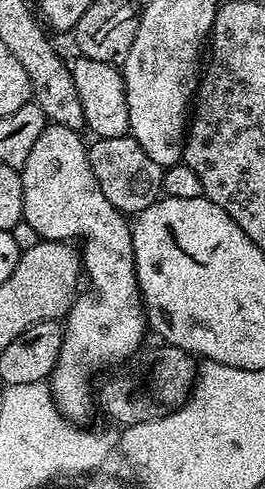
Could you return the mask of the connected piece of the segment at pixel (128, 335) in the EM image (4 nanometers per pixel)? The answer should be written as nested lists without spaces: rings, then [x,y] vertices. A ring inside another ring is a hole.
[[[48,124],[45,132],[41,132],[41,136],[37,136],[37,144],[33,144],[33,149],[29,152],[29,160],[25,160],[21,171],[23,175],[23,221],[28,222],[39,233],[40,239],[52,244],[67,244],[72,241],[70,238],[80,238],[83,241],[83,246],[81,245],[81,266],[85,271],[86,277],[87,274],[91,277],[91,291],[88,294],[80,293],[76,297],[75,303],[71,305],[71,311],[68,312],[63,322],[63,343],[61,344],[59,359],[49,379],[51,394],[55,398],[57,408],[76,424],[82,423],[82,418],[90,412],[91,406],[93,408],[93,390],[91,386],[90,388],[87,387],[91,382],[91,377],[105,366],[109,366],[107,368],[115,368],[126,362],[145,342],[145,339],[143,339],[143,330],[145,334],[145,315],[143,313],[143,300],[139,297],[139,285],[135,275],[135,257],[133,256],[133,240],[131,239],[132,223],[128,221],[121,211],[113,208],[113,204],[109,204],[109,200],[105,200],[105,192],[101,192],[101,187],[97,184],[97,176],[93,176],[93,168],[89,168],[88,143],[86,141],[82,142],[79,137],[81,137],[81,134],[78,130],[70,130],[64,126]]]

